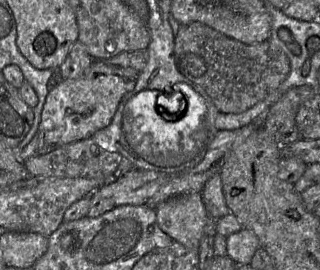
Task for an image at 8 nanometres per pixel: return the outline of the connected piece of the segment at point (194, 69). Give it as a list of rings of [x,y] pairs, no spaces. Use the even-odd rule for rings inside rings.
[[[201,22],[181,24],[175,33],[174,59],[189,85],[200,86],[220,113],[241,113],[279,87],[290,72],[287,55],[269,41],[245,44]]]

